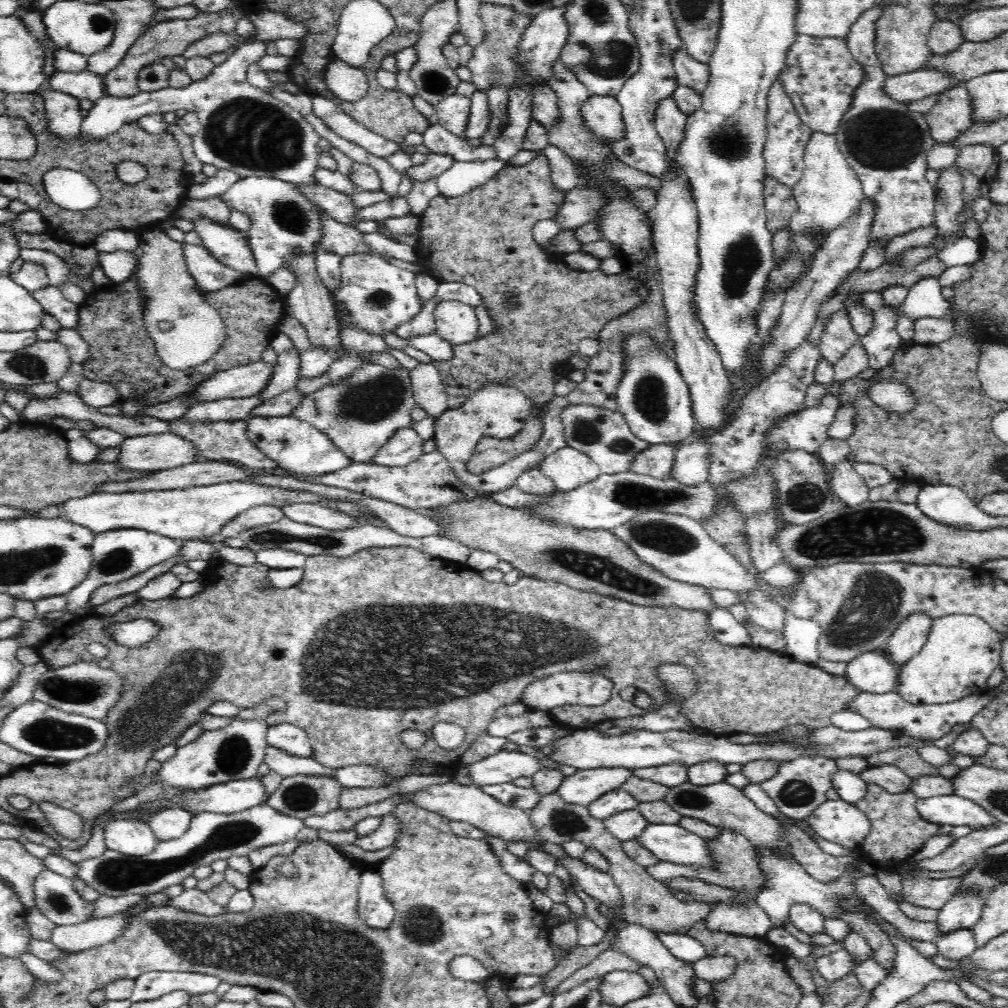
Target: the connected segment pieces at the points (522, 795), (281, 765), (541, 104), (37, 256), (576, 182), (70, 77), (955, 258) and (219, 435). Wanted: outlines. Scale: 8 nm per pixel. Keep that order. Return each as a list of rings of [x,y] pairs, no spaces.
[[[513,783],[485,785],[481,789],[502,804],[520,808],[527,812],[540,802],[542,796],[534,787],[523,788]]]
[[[270,745],[266,748],[264,763],[270,767],[270,770],[283,776],[283,778],[296,775],[334,777],[336,774],[335,768],[328,768],[320,764],[313,756],[292,755]]]
[[[536,84],[534,100],[531,104],[532,118],[544,127],[561,124],[561,113],[558,99],[550,84]]]
[[[21,248],[19,258],[26,262],[34,262],[40,264],[46,269],[49,284],[60,287],[62,284],[69,282],[68,274],[70,267],[68,267],[66,260],[58,257],[54,253],[48,253],[46,250]]]
[[[550,145],[543,152],[549,159],[550,171],[552,171],[551,178],[557,190],[568,194],[570,190],[581,185],[581,178],[579,178],[579,174],[576,172],[577,166],[566,155],[566,152]]]
[[[56,70],[46,82],[50,90],[70,94],[78,99],[88,99],[94,103],[103,96],[102,88],[105,88],[104,75],[88,70],[80,73]]]
[[[965,234],[957,236],[948,246],[936,255],[944,267],[972,265],[982,256],[980,240],[972,240]]]
[[[183,418],[170,422],[170,432],[194,443],[199,456],[203,456],[208,461],[216,462],[240,462],[249,469],[269,471],[277,467],[276,462],[265,456],[260,448],[254,445],[254,441],[246,433],[246,421],[218,421],[218,422],[196,422],[192,424]]]

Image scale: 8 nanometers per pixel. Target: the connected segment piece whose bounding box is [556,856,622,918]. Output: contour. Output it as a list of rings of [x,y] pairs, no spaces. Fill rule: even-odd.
[[[569,856],[564,860],[556,859],[557,863],[562,863],[569,874],[574,877],[582,890],[602,904],[610,904],[614,912],[612,918],[620,912],[622,908],[622,893],[618,885],[614,883],[614,878],[609,873],[604,873],[602,870],[596,870],[585,864],[581,858],[572,858]]]

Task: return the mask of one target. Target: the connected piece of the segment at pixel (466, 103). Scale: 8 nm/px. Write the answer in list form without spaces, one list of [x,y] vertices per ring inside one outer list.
[[[458,94],[448,96],[435,105],[440,125],[452,132],[460,141],[467,140],[466,130],[468,129],[470,108],[470,96]]]

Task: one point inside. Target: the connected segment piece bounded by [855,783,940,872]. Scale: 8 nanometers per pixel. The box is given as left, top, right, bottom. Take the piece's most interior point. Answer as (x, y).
(897, 831)

